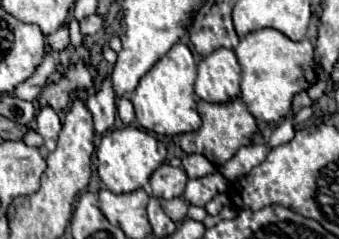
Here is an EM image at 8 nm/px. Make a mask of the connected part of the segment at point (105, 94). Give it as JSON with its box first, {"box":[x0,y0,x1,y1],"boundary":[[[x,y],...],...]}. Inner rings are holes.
{"box":[86,78,116,134],"boundary":[[[104,78],[104,82],[98,88],[98,92],[88,96],[86,106],[90,108],[90,112],[94,116],[96,134],[104,134],[106,130],[110,130],[114,126],[116,102],[114,102],[114,92],[112,92],[110,78]]]}

